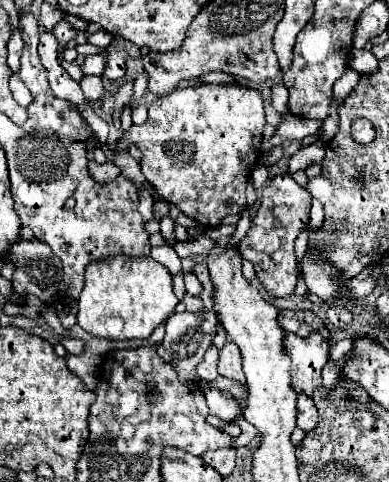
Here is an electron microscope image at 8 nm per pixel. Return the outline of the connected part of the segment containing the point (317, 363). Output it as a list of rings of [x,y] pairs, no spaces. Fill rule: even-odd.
[[[287,333],[285,347],[291,355],[293,389],[311,397],[321,385],[321,369],[329,363],[329,343],[321,335],[309,335],[303,339],[299,335]]]

